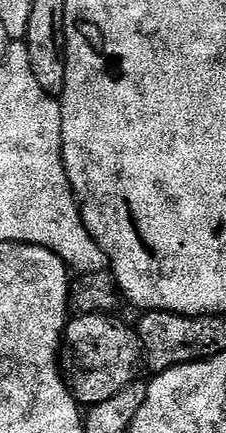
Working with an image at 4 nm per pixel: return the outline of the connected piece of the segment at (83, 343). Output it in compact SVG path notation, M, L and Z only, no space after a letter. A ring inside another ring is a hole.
M113 315L74 316L67 323L64 333L65 343L70 344L74 356L78 359L78 376L82 381L76 384L76 399L79 405L93 406L100 402L108 402L120 390L135 383L138 364L143 363L142 343L138 341L138 333Z

